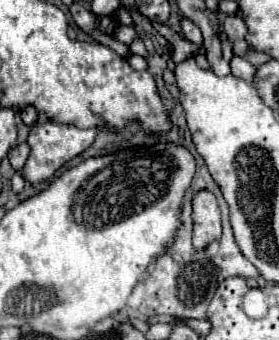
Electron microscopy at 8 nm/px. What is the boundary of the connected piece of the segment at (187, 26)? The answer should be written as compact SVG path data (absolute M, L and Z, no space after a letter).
M181 18L181 20L179 20L179 26L181 26L183 36L185 36L187 40L191 40L191 42L195 42L195 44L199 44L199 46L201 46L201 42L203 42L201 30L199 30L199 28L189 20L189 18Z

